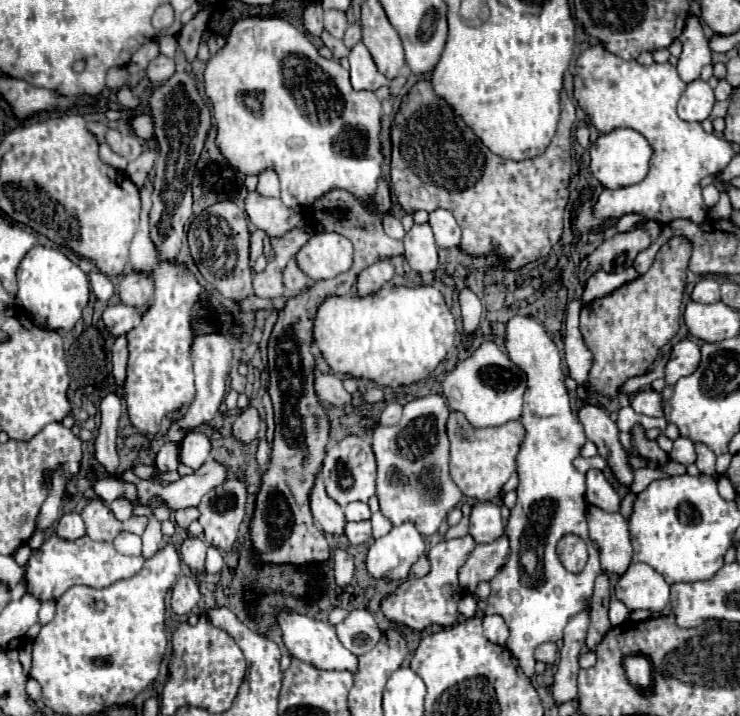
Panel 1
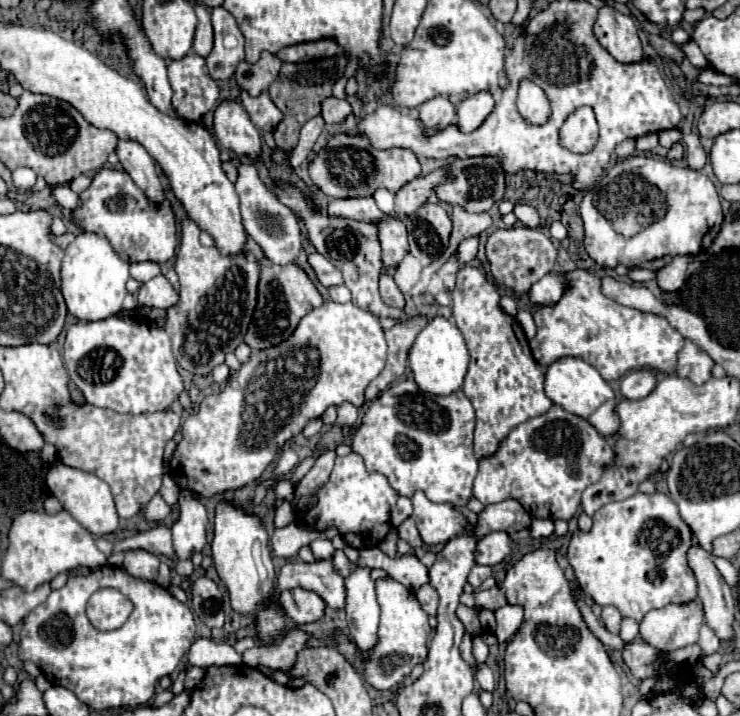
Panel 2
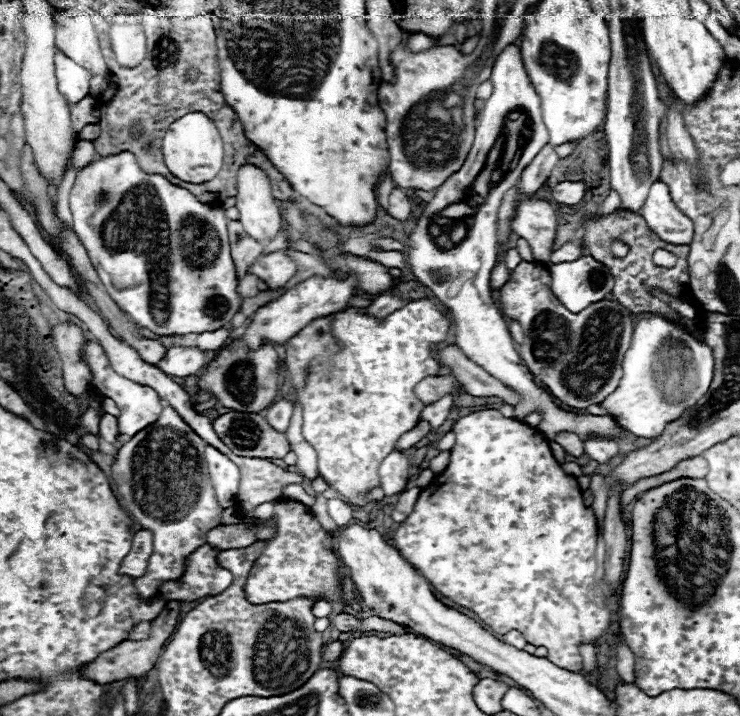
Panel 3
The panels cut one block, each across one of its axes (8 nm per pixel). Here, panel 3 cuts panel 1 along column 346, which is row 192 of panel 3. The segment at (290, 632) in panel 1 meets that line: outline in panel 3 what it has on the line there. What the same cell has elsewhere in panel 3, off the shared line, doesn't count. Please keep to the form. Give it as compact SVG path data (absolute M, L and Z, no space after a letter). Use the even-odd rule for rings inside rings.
M658 180L652 184L640 214L650 226L650 230L654 230L664 242L682 244L682 246L692 244L694 224L680 208L676 208L670 190L664 182Z

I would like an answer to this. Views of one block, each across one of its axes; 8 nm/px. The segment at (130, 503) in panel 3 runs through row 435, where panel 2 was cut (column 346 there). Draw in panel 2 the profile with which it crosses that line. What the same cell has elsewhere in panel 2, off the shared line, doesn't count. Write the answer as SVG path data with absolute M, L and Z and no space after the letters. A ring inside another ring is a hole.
M334 134L326 148L316 154L310 162L310 178L328 198L348 198L348 196L372 196L378 188L388 188L396 192L400 186L408 184L420 174L420 164L412 150L390 148L374 150L366 138L352 138L344 134ZM340 146L340 154L336 154Z

